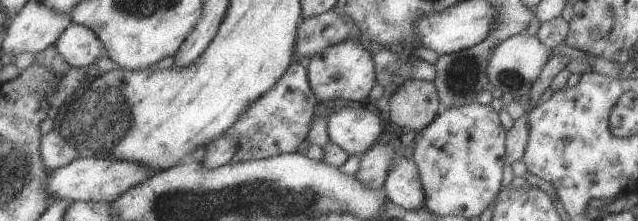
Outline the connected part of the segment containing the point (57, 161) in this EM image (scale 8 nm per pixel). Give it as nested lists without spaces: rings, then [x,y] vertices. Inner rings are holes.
[[[59,130],[44,134],[42,138],[42,155],[49,171],[60,169],[80,157],[79,151]]]

